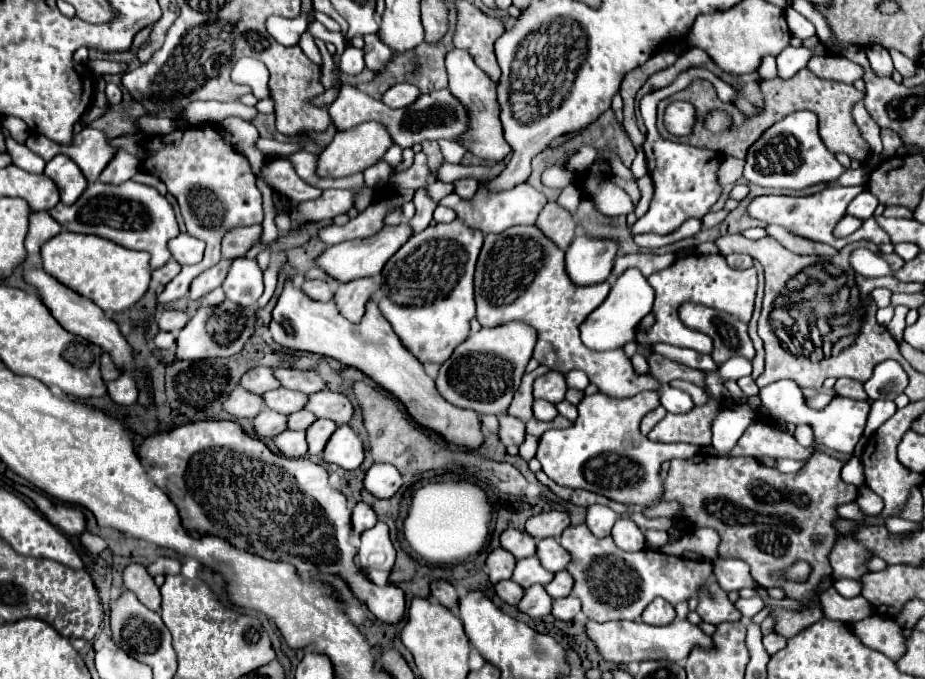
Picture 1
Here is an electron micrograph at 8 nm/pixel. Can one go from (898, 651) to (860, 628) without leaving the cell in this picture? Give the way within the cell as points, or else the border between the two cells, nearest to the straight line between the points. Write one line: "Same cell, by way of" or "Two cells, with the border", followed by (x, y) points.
Same cell, by way of (888, 634)

